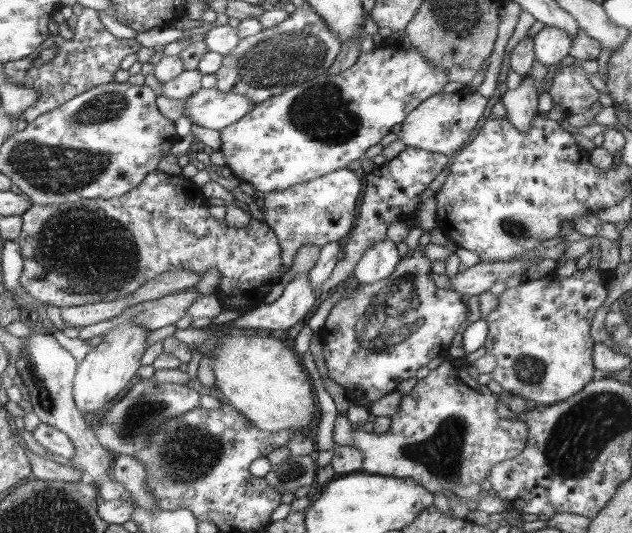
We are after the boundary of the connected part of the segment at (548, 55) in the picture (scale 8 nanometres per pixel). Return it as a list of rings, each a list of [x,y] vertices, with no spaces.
[[[546,26],[533,38],[533,49],[538,62],[548,67],[567,57],[572,43],[572,37],[564,31]]]

